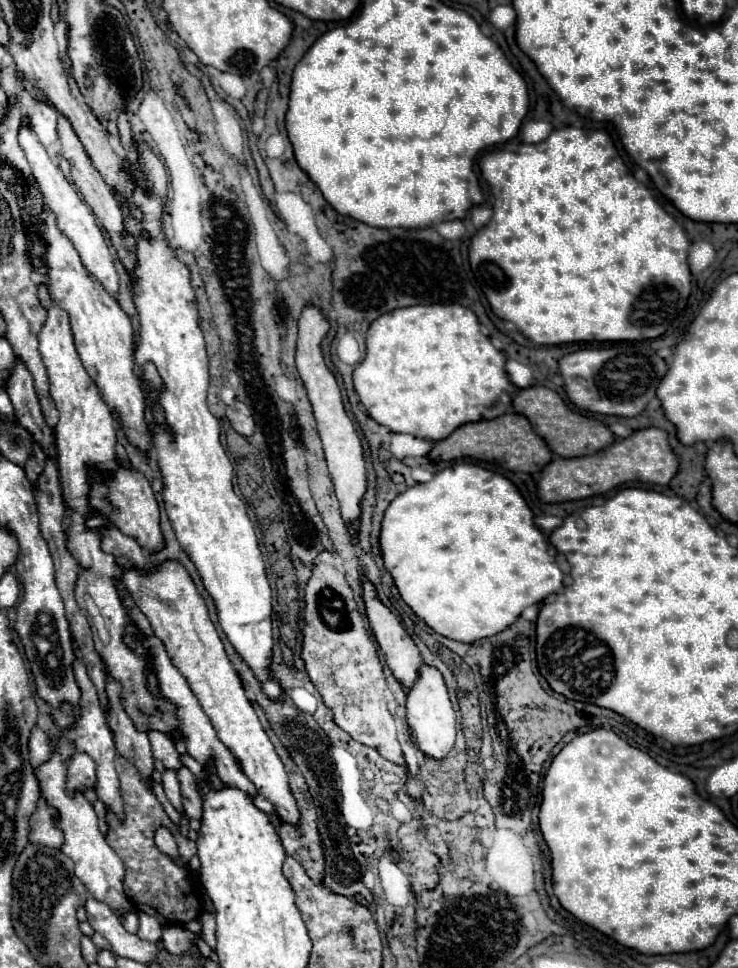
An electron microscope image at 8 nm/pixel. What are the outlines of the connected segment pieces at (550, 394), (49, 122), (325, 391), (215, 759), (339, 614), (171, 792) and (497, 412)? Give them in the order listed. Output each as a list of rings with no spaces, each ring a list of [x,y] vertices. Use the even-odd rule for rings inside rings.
[[[532,386],[532,388],[520,390],[514,398],[514,410],[518,414],[524,414],[532,422],[534,432],[546,440],[546,444],[554,454],[562,458],[596,454],[598,450],[608,448],[616,440],[614,432],[606,424],[592,420],[580,412],[574,412],[574,408],[570,408],[558,392],[544,386]]]
[[[24,96],[22,100],[22,112],[26,116],[30,116],[30,126],[32,130],[38,134],[38,140],[44,146],[50,146],[58,140],[58,132],[56,132],[56,122],[58,122],[58,112],[40,100],[34,100],[32,96]]]
[[[304,306],[302,314],[298,318],[298,348],[296,348],[296,366],[298,374],[304,382],[304,388],[310,396],[310,404],[314,408],[314,418],[318,424],[318,434],[324,444],[324,454],[330,470],[330,478],[334,482],[334,492],[338,496],[340,504],[340,514],[346,522],[346,528],[352,538],[358,538],[360,534],[360,502],[366,494],[366,464],[364,464],[364,452],[362,452],[362,442],[360,436],[348,418],[344,404],[342,404],[342,394],[340,386],[336,382],[336,376],[332,370],[326,366],[324,356],[322,356],[322,340],[330,332],[330,322],[324,318],[322,310],[318,306]]]
[[[132,602],[132,620],[140,626],[140,632],[144,634],[144,646],[148,646],[148,650],[152,652],[154,656],[154,664],[156,664],[156,672],[158,672],[158,684],[160,684],[160,690],[162,694],[172,700],[176,704],[176,714],[180,718],[180,730],[186,738],[186,748],[188,748],[188,754],[198,760],[204,768],[212,766],[216,770],[216,776],[226,784],[226,786],[232,786],[232,788],[238,788],[242,790],[248,798],[256,798],[256,788],[252,786],[252,782],[242,774],[242,770],[236,766],[234,762],[234,756],[232,752],[216,738],[216,730],[212,728],[212,724],[208,722],[208,716],[200,710],[200,704],[196,702],[196,696],[192,694],[188,682],[184,682],[184,676],[172,666],[166,650],[164,650],[164,644],[152,634],[152,628],[148,626],[148,620],[144,618],[144,614],[140,612],[140,608]]]
[[[320,552],[316,558],[312,578],[306,586],[304,618],[302,660],[324,704],[334,712],[334,722],[354,740],[376,748],[384,758],[406,764],[398,742],[396,722],[384,698],[386,680],[376,646],[364,628],[352,590],[344,576],[336,570],[334,556],[330,552]]]
[[[166,770],[166,772],[162,774],[162,778],[164,778],[164,792],[166,792],[168,800],[170,800],[170,802],[172,802],[172,806],[178,810],[178,814],[180,814],[180,816],[184,816],[182,794],[180,794],[180,782],[178,782],[178,778],[176,778],[176,772]]]
[[[460,304],[408,306],[384,314],[372,322],[366,334],[366,358],[354,370],[354,388],[370,418],[390,432],[404,432],[426,440],[444,440],[458,426],[478,420],[492,420],[512,412],[516,386],[506,372],[506,356],[496,350],[480,332],[480,322],[470,308]]]

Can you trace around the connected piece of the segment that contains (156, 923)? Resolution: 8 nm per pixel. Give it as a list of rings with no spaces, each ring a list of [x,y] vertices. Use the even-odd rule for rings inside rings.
[[[138,912],[138,916],[140,916],[140,928],[138,928],[138,936],[142,938],[142,940],[148,940],[148,942],[158,942],[160,938],[162,938],[162,924],[160,924],[160,920],[158,918],[152,918],[152,916],[148,916],[148,914],[144,914],[144,912]]]

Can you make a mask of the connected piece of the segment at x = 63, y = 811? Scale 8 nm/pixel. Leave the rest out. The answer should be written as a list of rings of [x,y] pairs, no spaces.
[[[62,736],[58,746],[52,752],[52,758],[36,770],[36,776],[38,776],[40,790],[42,790],[44,798],[60,812],[58,826],[64,832],[62,852],[72,858],[72,862],[76,866],[74,874],[84,882],[84,886],[88,888],[88,892],[94,900],[108,904],[116,916],[126,916],[128,912],[138,912],[134,908],[134,904],[128,900],[126,892],[124,892],[124,884],[122,884],[124,872],[126,872],[124,862],[106,844],[106,838],[98,830],[98,818],[96,818],[94,808],[84,800],[84,796],[80,792],[76,796],[66,794],[66,760],[72,756],[72,752],[74,752],[72,742]]]

